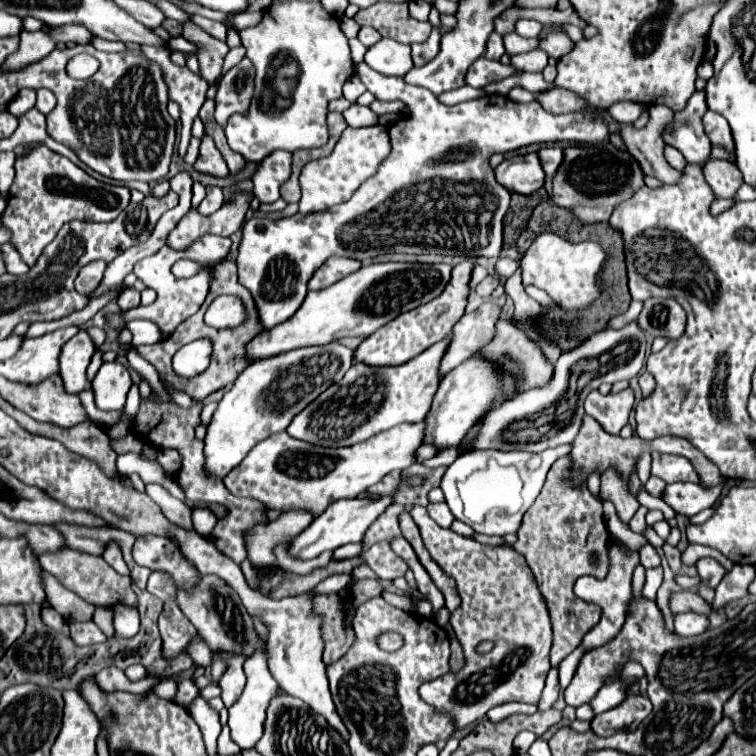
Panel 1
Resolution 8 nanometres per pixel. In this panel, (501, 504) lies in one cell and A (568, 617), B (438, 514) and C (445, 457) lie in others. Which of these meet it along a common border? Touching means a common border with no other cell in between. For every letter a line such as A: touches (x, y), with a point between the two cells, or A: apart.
A: touches (540, 491)
B: touches (449, 509)
C: touches (454, 460)

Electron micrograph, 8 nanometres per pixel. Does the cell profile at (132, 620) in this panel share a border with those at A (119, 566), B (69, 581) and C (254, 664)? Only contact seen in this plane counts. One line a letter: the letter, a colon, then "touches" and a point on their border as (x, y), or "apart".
A: apart
B: touches (125, 603)
C: apart

